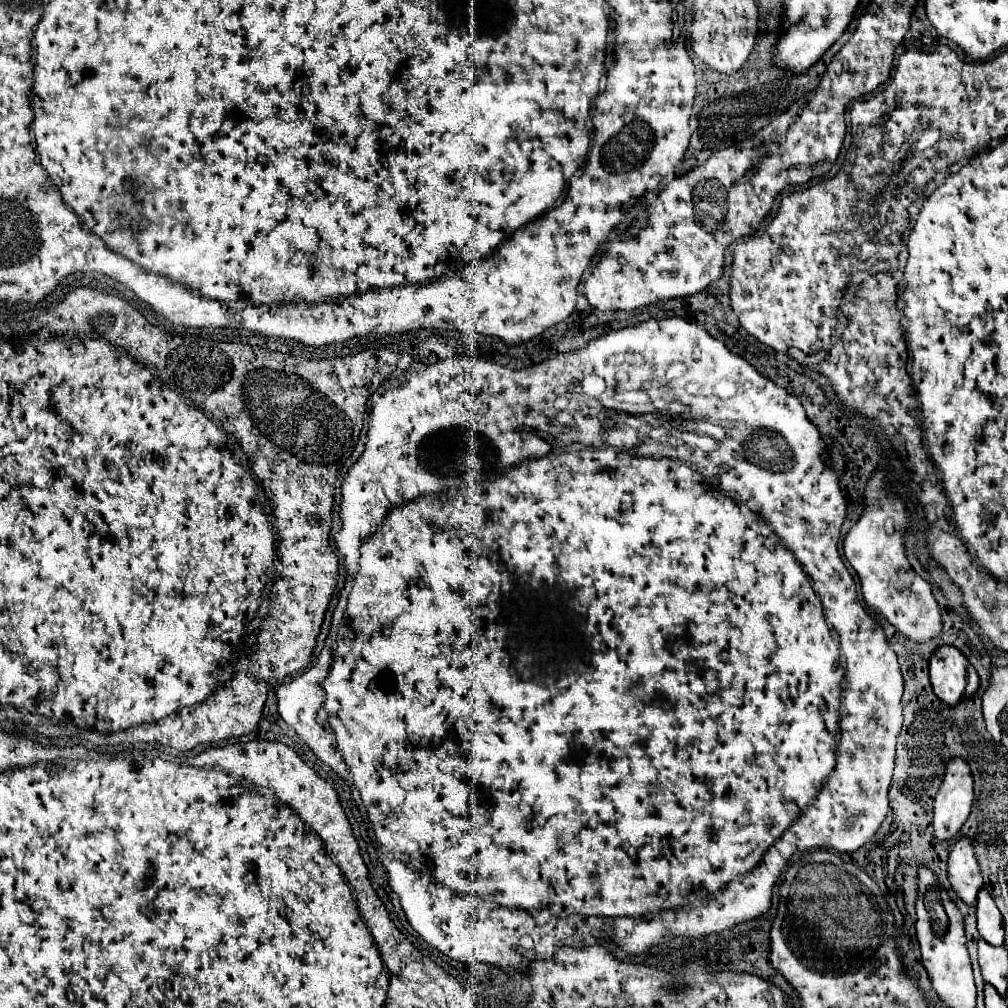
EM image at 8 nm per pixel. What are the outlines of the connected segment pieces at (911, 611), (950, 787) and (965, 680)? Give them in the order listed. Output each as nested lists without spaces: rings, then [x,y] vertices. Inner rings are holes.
[[[876,472],[866,488],[866,510],[844,538],[844,556],[860,576],[866,604],[876,614],[884,616],[904,638],[920,644],[942,634],[942,616],[930,584],[920,576],[914,576],[912,566],[906,560],[902,540],[906,526],[908,516],[904,504],[898,498],[888,496],[884,474]]]
[[[950,760],[942,786],[934,798],[934,836],[938,842],[950,840],[964,826],[974,802],[972,774],[964,760]]]
[[[942,646],[930,658],[934,694],[948,706],[970,698],[980,688],[980,678],[968,658],[954,646]]]

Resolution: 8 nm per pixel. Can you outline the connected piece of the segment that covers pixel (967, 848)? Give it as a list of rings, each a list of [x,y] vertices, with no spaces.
[[[960,838],[954,850],[950,852],[948,880],[952,890],[958,894],[958,898],[964,904],[976,906],[976,898],[982,888],[982,876],[980,876],[980,868],[968,838]]]

